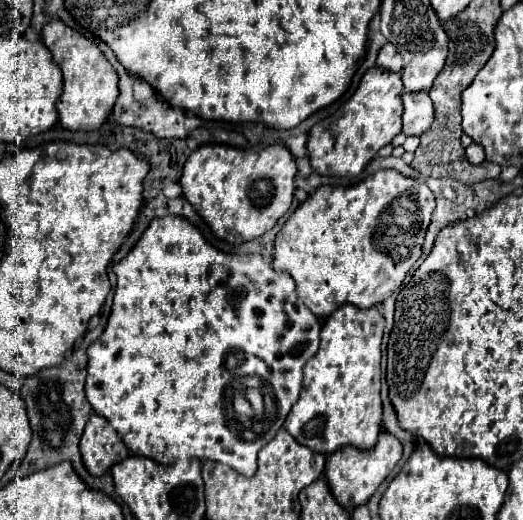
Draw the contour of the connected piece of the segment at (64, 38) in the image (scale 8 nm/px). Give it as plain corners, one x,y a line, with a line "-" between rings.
52,19
44,31
42,41
52,53
54,63
62,69
64,77
64,93
58,99
58,121
64,129
70,131
96,131
106,123
118,99
118,75
112,65
106,61
100,47
86,39
82,33
66,27
62,21

